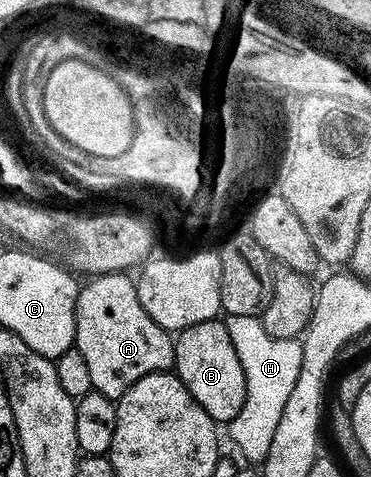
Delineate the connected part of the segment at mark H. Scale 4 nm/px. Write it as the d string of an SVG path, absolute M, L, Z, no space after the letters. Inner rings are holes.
M231 315L225 320L225 325L233 334L236 353L246 378L246 400L240 413L236 413L228 425L230 439L242 450L244 458L262 461L269 451L288 395L300 375L302 344L298 339L272 337L264 329L261 318L252 315Z

